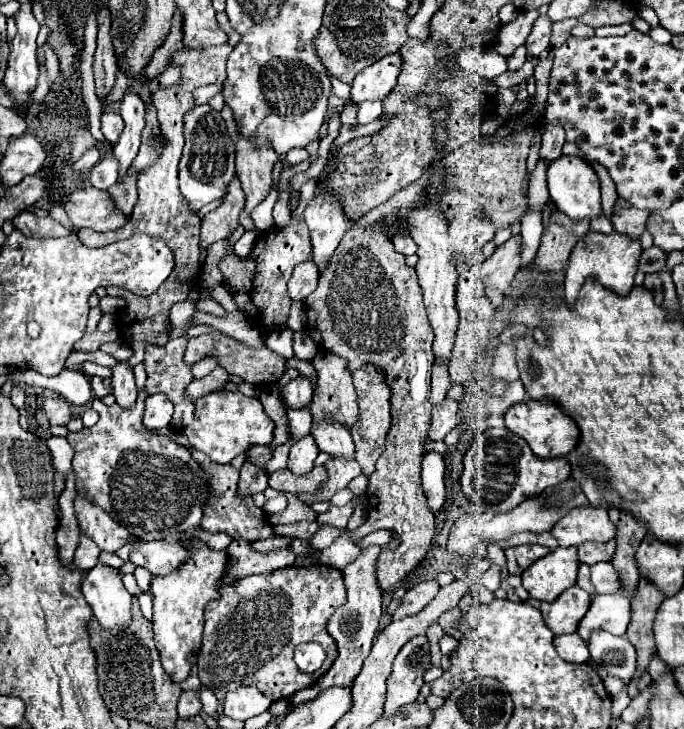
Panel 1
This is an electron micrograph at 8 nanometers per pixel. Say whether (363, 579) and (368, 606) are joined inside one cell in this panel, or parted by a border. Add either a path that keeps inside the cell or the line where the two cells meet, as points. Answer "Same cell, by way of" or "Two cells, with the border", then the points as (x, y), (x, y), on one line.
Same cell, by way of (373, 598)

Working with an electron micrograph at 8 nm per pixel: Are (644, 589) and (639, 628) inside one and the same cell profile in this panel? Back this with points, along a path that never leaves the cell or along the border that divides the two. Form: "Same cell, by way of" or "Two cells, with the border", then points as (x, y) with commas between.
Same cell, by way of (640, 609)

